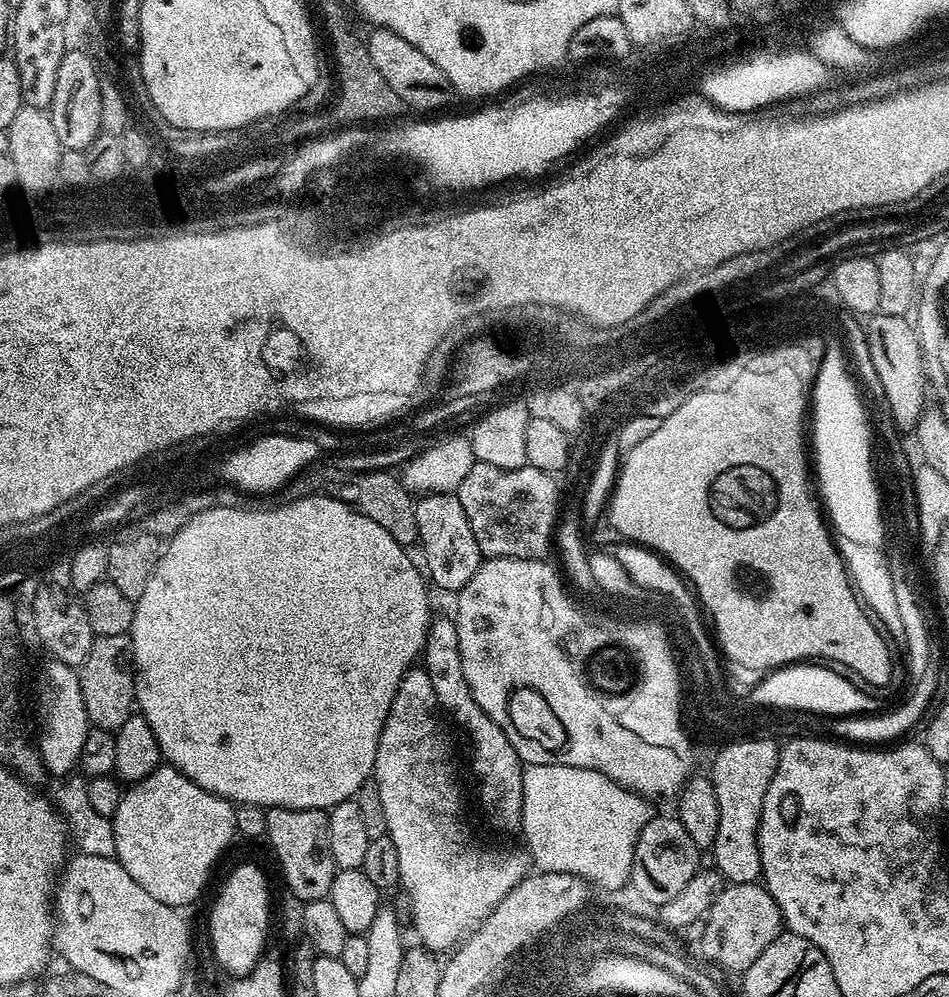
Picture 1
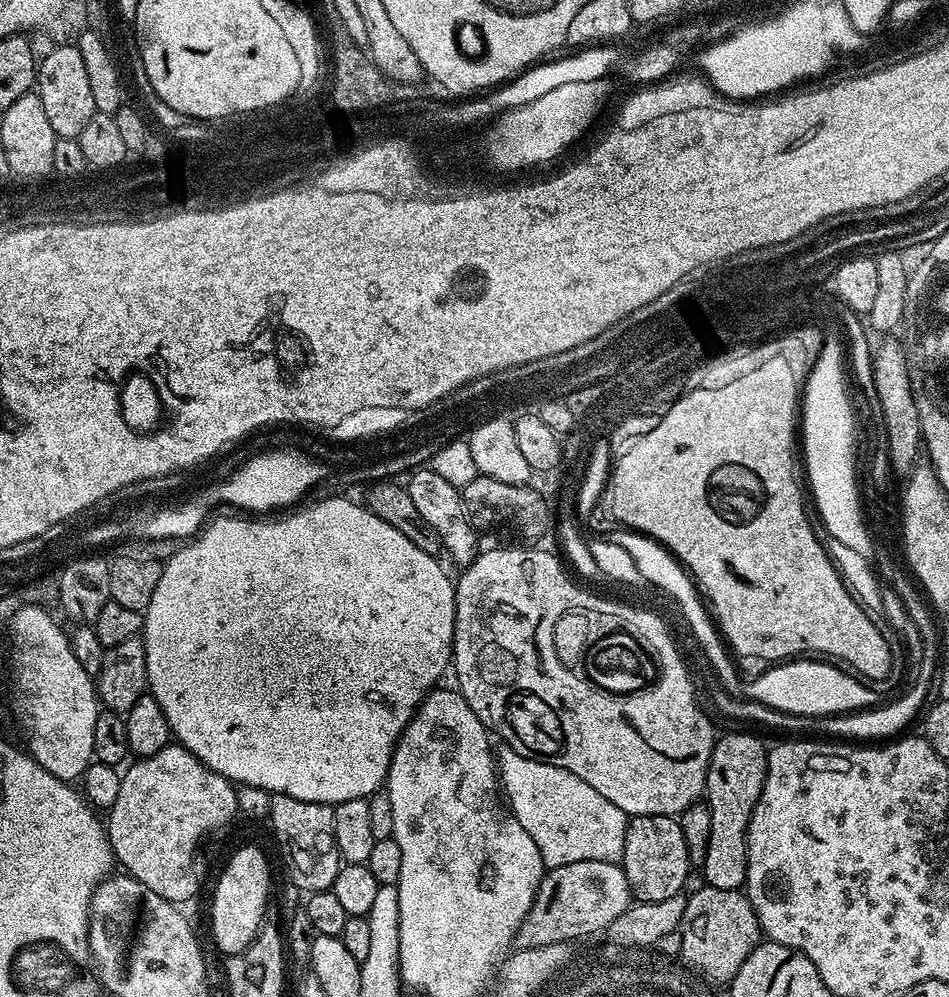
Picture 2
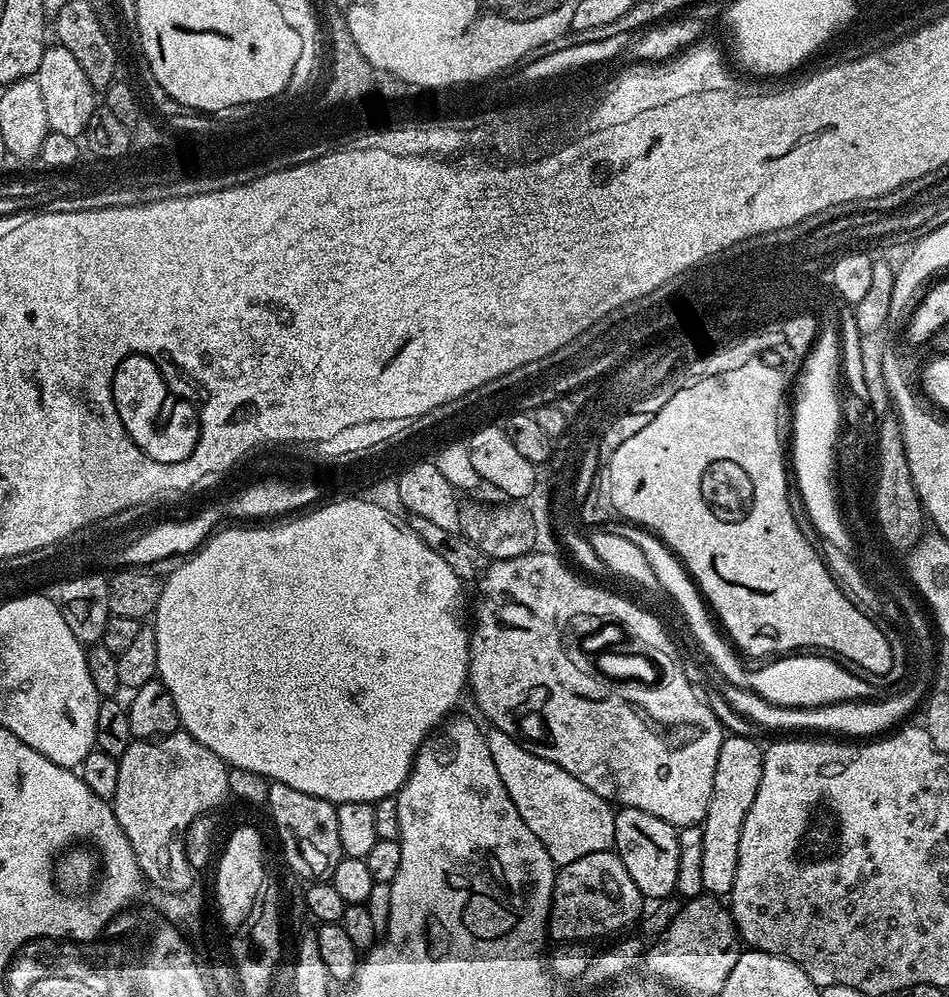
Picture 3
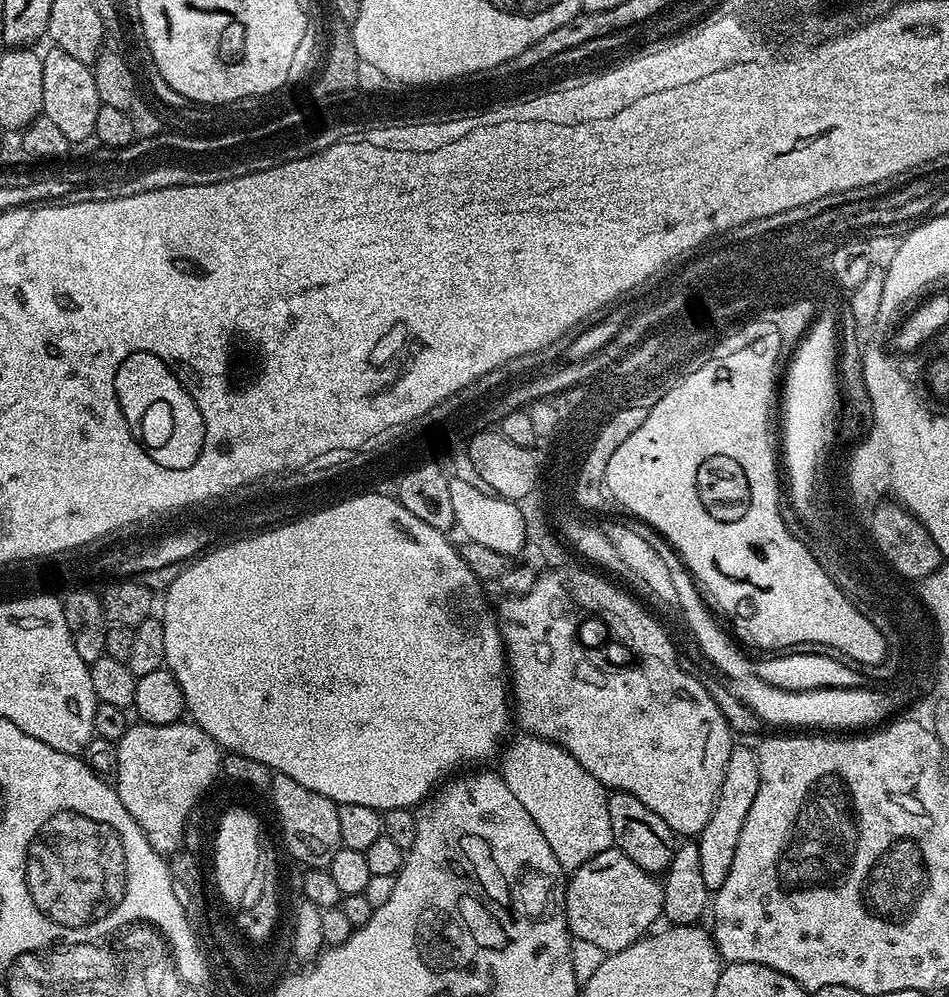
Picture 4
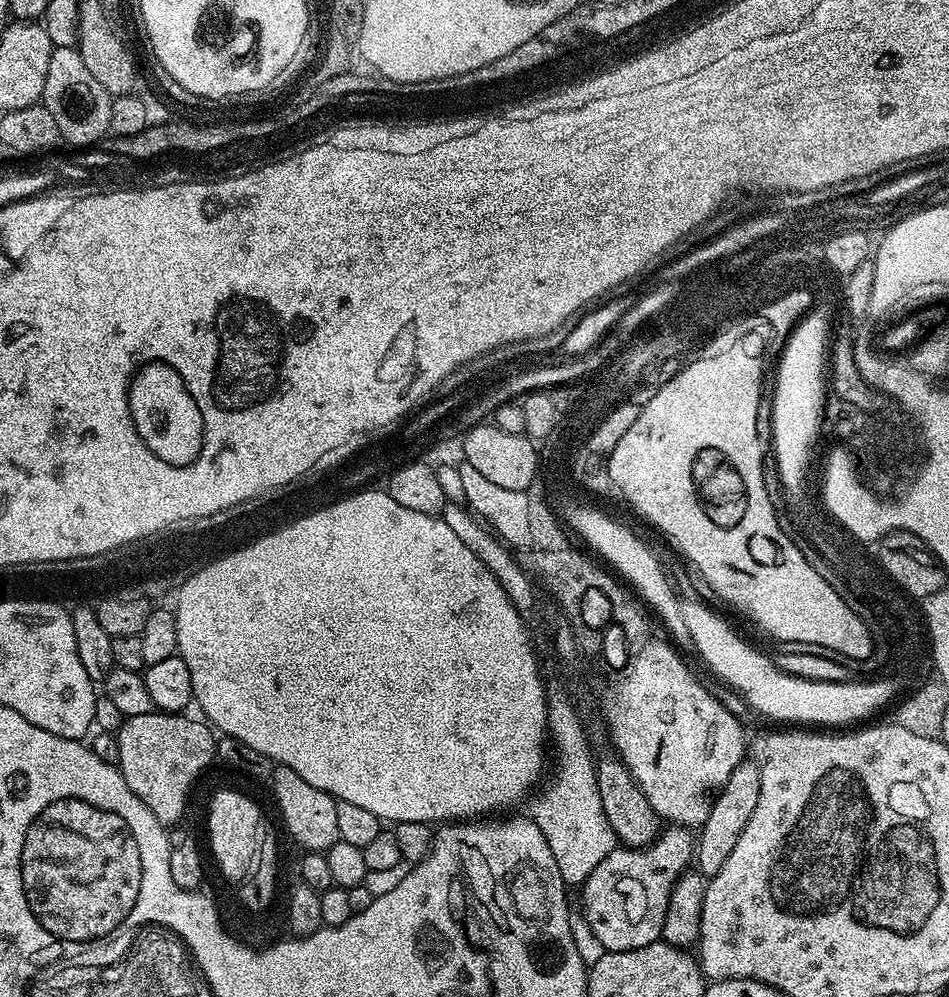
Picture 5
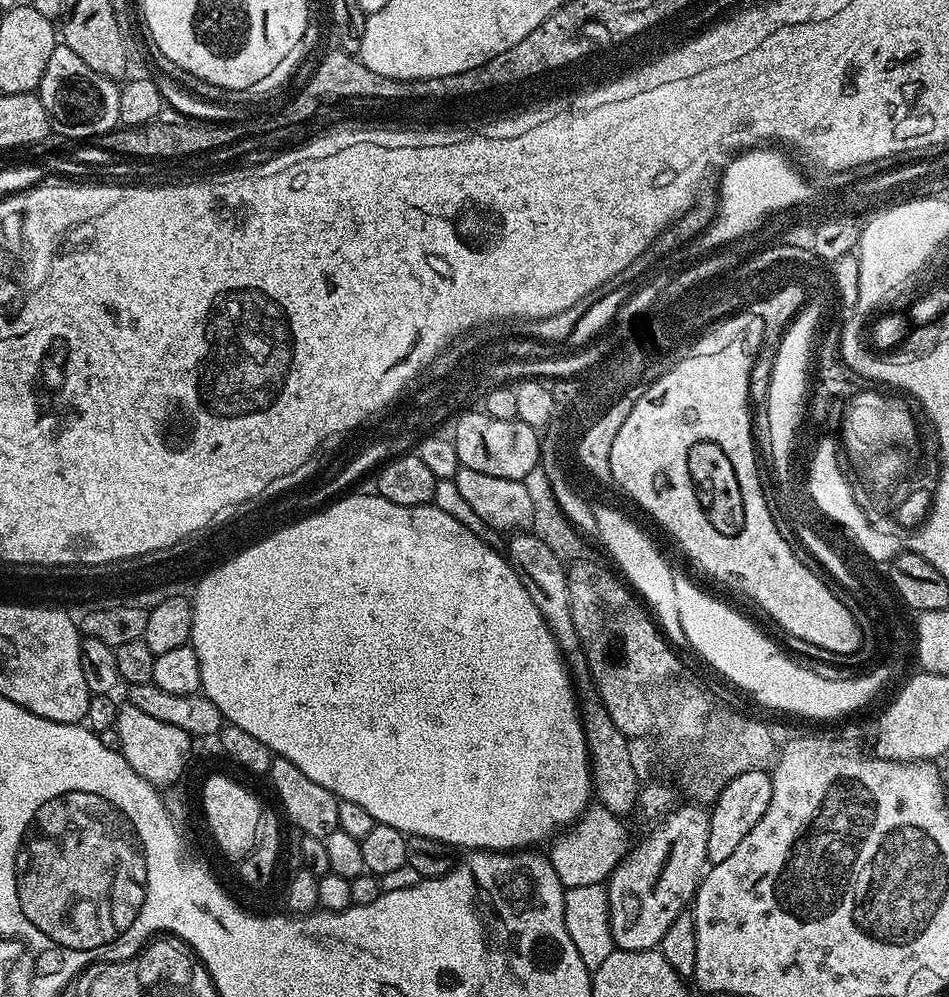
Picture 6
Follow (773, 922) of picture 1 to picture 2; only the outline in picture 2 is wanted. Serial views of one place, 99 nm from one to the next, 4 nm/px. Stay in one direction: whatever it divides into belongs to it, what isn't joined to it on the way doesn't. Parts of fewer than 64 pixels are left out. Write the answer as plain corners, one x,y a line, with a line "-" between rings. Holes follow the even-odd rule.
700,886
693,896
687,897
687,902
684,923
678,929
681,956
679,959
689,969
709,981
732,981
742,962
746,962
748,955
762,940
760,923
747,895
740,890
718,890

